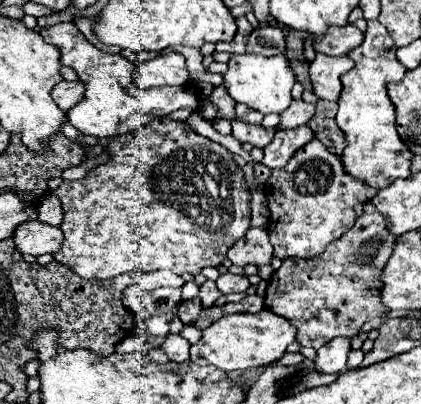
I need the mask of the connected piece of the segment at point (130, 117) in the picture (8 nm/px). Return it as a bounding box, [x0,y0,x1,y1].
[41,22,199,136]

